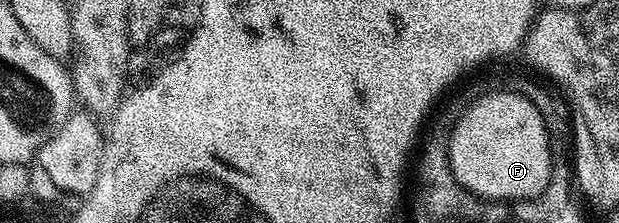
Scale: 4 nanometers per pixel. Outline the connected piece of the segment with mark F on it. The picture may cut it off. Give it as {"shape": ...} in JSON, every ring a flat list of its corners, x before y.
{"shape":[[497,87,492,93,483,94,476,98,473,102,466,104,460,110,458,119,451,126,449,134,449,166,455,175,455,179,467,191,471,191,477,197,484,197,487,201,500,201,502,203,514,203,521,200,529,200,532,197,540,197,547,187,552,175,552,151,549,146,548,124,546,114,539,111,539,107,535,107,535,103,531,103,531,99,527,99,521,93,516,93,509,87]]}

